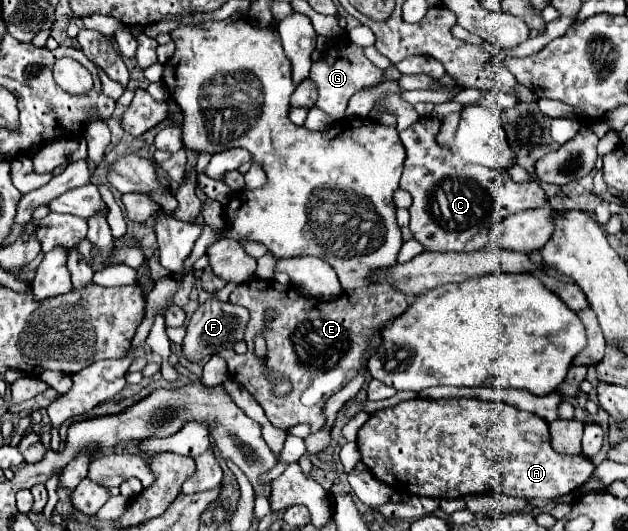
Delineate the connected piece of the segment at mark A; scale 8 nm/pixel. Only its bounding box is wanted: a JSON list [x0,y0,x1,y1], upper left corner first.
[358,399,594,499]

